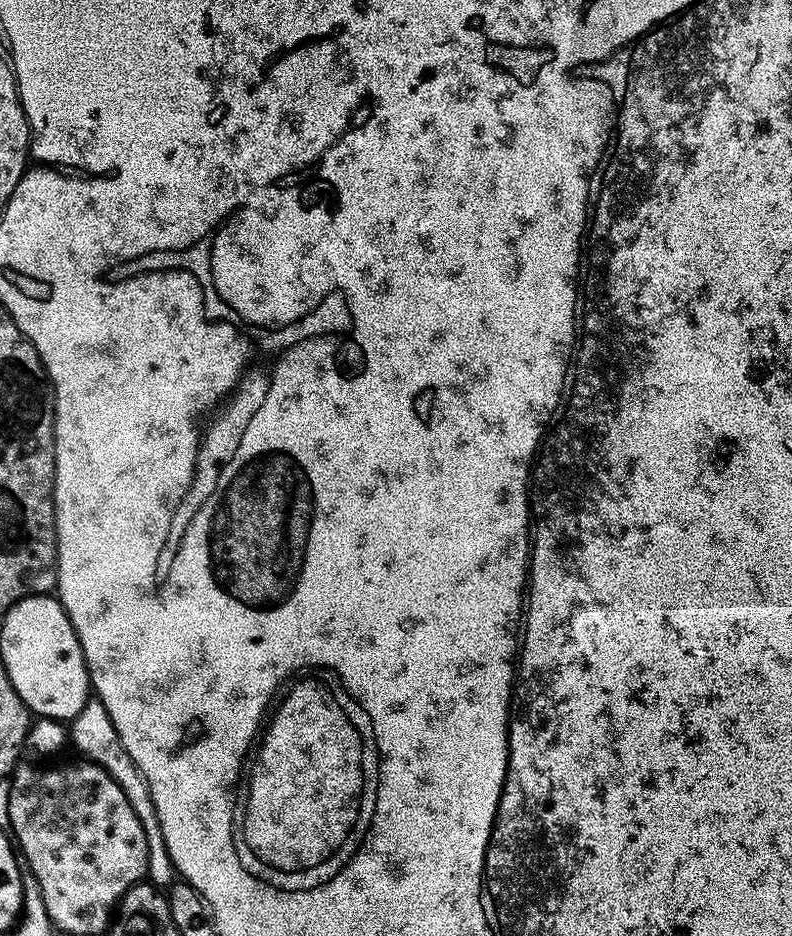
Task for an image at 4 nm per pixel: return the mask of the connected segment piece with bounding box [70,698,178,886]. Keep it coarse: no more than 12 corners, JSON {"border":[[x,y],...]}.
{"border":[[90,698],[70,744],[130,798],[146,830],[147,879],[168,886],[176,867],[146,778],[126,754],[110,710]]}

